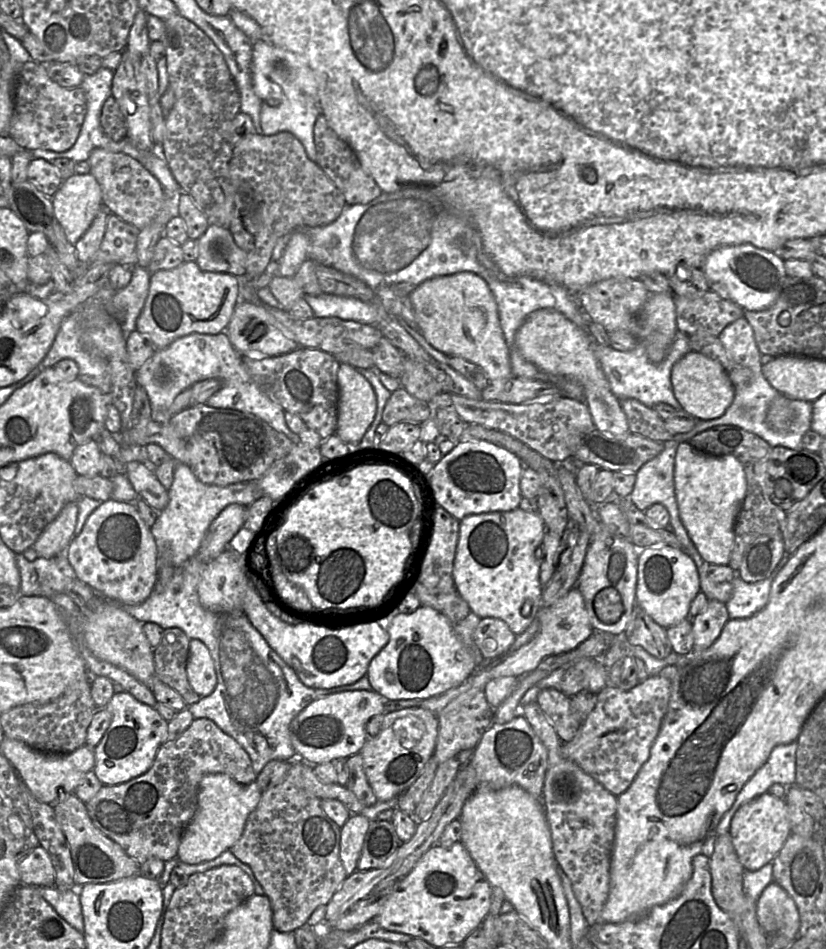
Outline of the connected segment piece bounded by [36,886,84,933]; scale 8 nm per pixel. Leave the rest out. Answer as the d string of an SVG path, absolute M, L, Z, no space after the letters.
M36 886L36 889L68 924L84 933L79 889L59 890L56 886Z

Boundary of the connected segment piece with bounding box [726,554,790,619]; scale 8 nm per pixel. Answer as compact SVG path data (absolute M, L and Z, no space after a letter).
M784 555L773 573L765 580L756 583L747 583L736 572L735 578L730 582L733 594L726 603L729 619L750 618L761 611L769 600L770 590L774 579L784 569L790 555Z

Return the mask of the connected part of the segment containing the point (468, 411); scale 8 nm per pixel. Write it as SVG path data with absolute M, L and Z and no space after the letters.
M440 392L428 403L434 411L440 408L451 409L466 423L505 432L554 463L561 463L572 457L580 438L595 429L586 403L567 397L560 397L547 403L509 404L473 400L449 392Z

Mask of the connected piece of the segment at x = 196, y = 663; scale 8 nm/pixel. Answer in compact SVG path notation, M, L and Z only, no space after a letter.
M197 639L190 640L187 677L193 690L201 697L210 695L217 685L211 654L207 646Z

